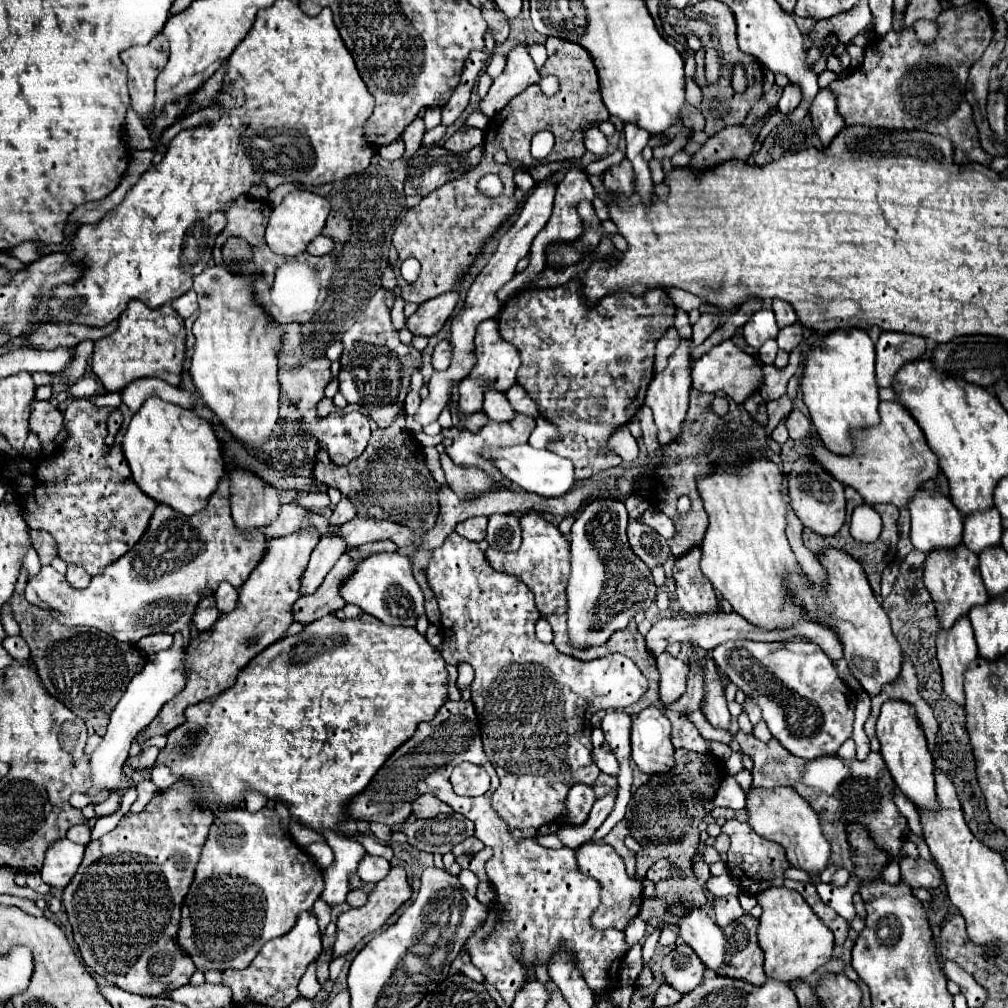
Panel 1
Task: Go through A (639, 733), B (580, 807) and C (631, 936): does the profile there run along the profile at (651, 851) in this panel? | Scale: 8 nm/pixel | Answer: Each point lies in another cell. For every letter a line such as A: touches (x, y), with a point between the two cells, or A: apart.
A: touches (669, 768)
B: apart
C: touches (642, 918)

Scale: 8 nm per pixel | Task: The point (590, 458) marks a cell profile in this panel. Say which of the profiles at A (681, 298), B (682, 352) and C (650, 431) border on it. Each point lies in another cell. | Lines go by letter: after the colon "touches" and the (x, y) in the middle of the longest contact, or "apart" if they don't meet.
A: touches (670, 297)
B: touches (648, 387)
C: touches (636, 411)

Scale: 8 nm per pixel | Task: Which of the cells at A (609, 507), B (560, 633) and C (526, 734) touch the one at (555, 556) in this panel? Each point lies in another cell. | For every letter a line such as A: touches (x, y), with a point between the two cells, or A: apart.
A: touches (568, 575)
B: touches (554, 613)
C: touches (516, 578)

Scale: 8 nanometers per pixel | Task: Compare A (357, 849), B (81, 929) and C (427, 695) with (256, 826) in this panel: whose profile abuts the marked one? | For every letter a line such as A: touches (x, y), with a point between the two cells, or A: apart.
A: touches (323, 883)
B: touches (186, 895)
C: touches (234, 806)

